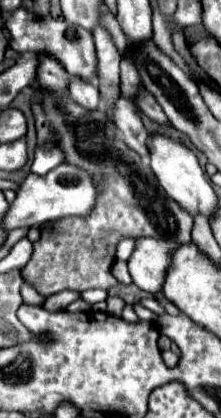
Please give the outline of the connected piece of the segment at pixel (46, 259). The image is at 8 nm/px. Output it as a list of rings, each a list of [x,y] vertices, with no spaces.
[[[43,86],[37,88],[43,98],[41,102],[31,98],[31,110],[37,126],[37,146],[55,140],[65,154],[65,162],[81,166],[83,170],[89,170],[89,174],[97,174],[97,178],[105,178],[107,184],[105,190],[101,190],[101,198],[97,198],[97,206],[93,206],[93,210],[85,218],[59,218],[53,220],[49,226],[41,228],[41,238],[33,242],[33,256],[21,270],[25,282],[29,282],[41,296],[51,296],[61,290],[109,290],[119,284],[117,278],[111,274],[111,266],[115,262],[115,248],[123,238],[153,236],[177,240],[181,244],[191,242],[193,216],[189,216],[187,210],[181,210],[181,206],[177,206],[177,202],[173,202],[173,198],[169,198],[165,190],[161,190],[151,166],[123,142],[123,136],[117,126],[109,122],[109,118],[105,118],[101,110],[93,110],[93,114],[89,114],[89,110],[81,110],[81,106],[77,106],[71,98],[53,98],[53,94],[45,94]]]

